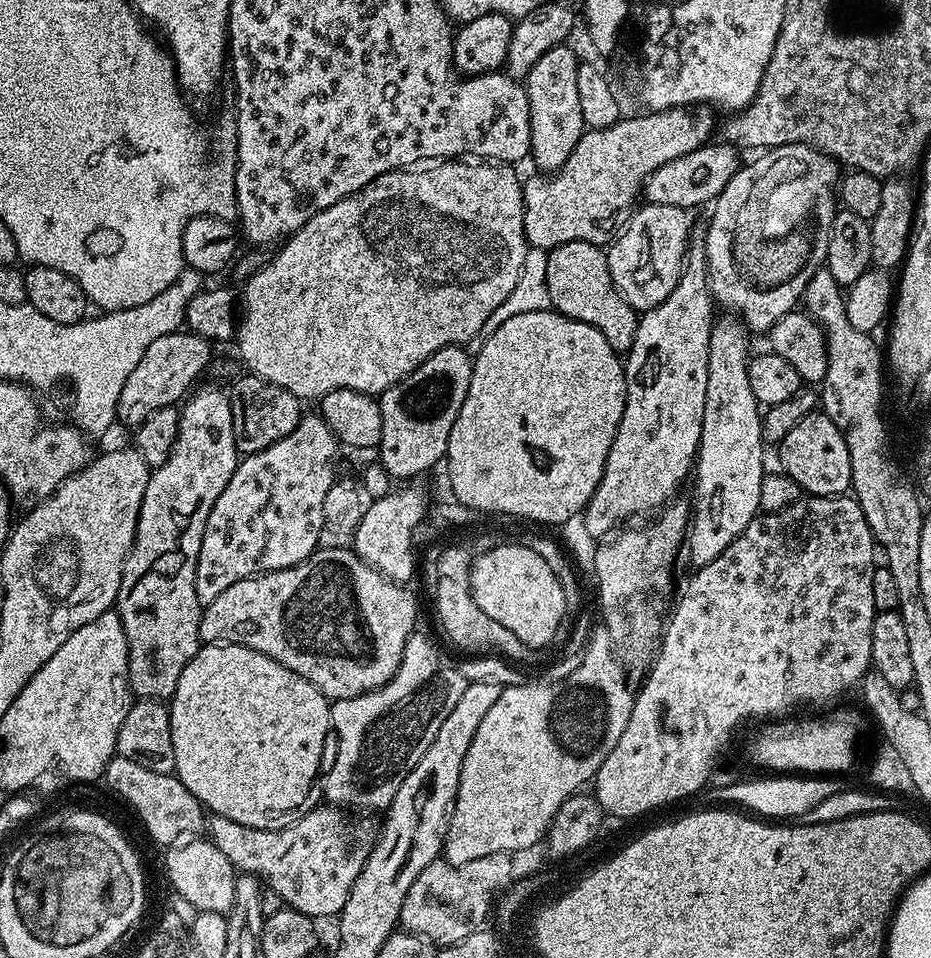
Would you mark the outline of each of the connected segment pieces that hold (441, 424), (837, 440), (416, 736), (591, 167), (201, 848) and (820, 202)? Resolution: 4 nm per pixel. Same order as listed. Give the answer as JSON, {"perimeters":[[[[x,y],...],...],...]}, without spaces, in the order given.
{"perimeters":[[[[449,346],[430,354],[422,366],[415,368],[399,384],[379,393],[382,410],[382,438],[378,445],[378,462],[392,478],[408,482],[411,476],[428,472],[448,455],[450,430],[454,430],[454,418],[466,402],[470,390],[473,357],[464,346]]],[[[817,410],[798,422],[777,445],[778,458],[783,473],[811,496],[839,496],[851,489],[853,466],[844,432],[838,430],[833,420]]],[[[417,630],[412,633],[406,642],[402,662],[388,683],[372,692],[363,692],[361,696],[349,700],[337,700],[331,705],[331,731],[334,733],[334,744],[336,740],[336,757],[329,768],[327,765],[322,776],[324,796],[328,799],[325,801],[352,810],[387,809],[406,774],[410,774],[410,770],[418,766],[418,758],[430,750],[430,742],[434,742],[438,726],[442,726],[442,721],[448,717],[450,710],[454,710],[458,698],[462,698],[466,677],[440,653],[439,646],[430,637],[423,636],[422,632]]],[[[687,107],[668,108],[664,112],[645,111],[644,116],[632,116],[629,120],[621,118],[609,128],[588,128],[559,170],[525,179],[524,233],[529,245],[549,250],[575,240],[607,245],[617,235],[622,222],[627,221],[629,209],[637,203],[636,196],[638,200],[641,195],[644,179],[654,174],[666,158],[683,156],[694,147],[694,140],[691,140],[692,116],[688,112],[691,111]]],[[[192,838],[169,847],[165,852],[168,853],[164,856],[164,872],[172,883],[170,888],[173,893],[181,895],[197,912],[229,912],[234,906],[234,886],[238,873],[230,858],[226,858],[226,854],[222,854],[211,839]]],[[[783,144],[777,148],[769,148],[761,151],[757,160],[745,163],[726,182],[722,194],[716,197],[711,205],[712,218],[708,222],[708,234],[702,238],[704,245],[704,257],[708,263],[708,285],[712,291],[712,299],[717,305],[726,308],[729,313],[738,314],[740,319],[748,325],[753,333],[767,333],[786,313],[793,311],[801,303],[806,286],[810,278],[814,278],[816,272],[825,267],[828,258],[828,247],[830,246],[830,230],[838,211],[838,185],[842,179],[842,168],[837,161],[825,152],[817,148],[811,148],[809,144]]]]}

